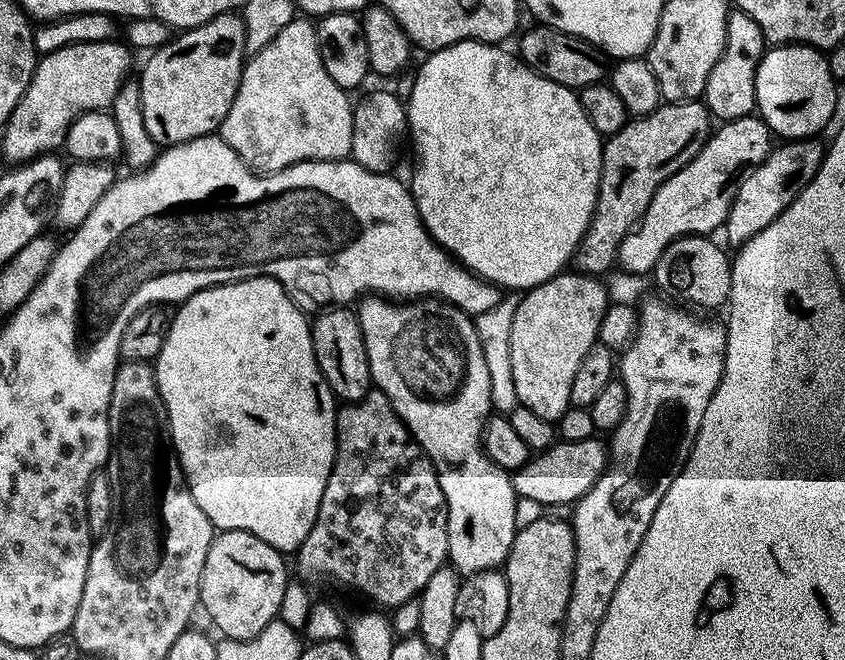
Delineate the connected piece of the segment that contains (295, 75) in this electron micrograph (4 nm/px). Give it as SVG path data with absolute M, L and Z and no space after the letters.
M297 18L245 63L238 94L219 126L218 135L235 150L242 163L261 174L277 172L303 160L342 160L351 157L354 134L354 104L351 99L348 101L348 96L349 93L326 74L326 66L322 66L315 23L308 18Z

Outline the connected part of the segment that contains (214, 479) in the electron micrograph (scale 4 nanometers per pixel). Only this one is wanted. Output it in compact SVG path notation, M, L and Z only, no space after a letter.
M253 276L251 280L237 280L235 284L217 284L215 288L204 288L183 301L175 312L164 337L162 350L156 355L154 367L156 385L164 399L164 411L168 414L168 431L172 433L172 444L176 447L176 456L180 460L180 469L184 472L190 494L217 529L249 532L282 554L295 553L318 518L318 506L332 473L332 463L336 461L338 401L324 381L316 361L309 317L304 317L307 315L292 301L282 285L268 276Z

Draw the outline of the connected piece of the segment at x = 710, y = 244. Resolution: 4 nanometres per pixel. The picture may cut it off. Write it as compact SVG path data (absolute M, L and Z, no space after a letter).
M711 235L683 236L662 250L654 269L654 277L657 286L666 295L692 308L723 309L727 305L732 285L732 261L729 253L724 253L712 239Z

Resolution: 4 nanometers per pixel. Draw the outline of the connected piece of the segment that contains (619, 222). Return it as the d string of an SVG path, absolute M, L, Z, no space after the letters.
M699 99L664 102L650 114L629 119L622 130L611 133L603 141L604 157L596 209L574 257L575 267L583 275L600 278L603 272L614 268L622 238L626 238L626 234L644 217L658 186L662 186L666 178L678 174L682 166L700 153L713 128L713 117Z

